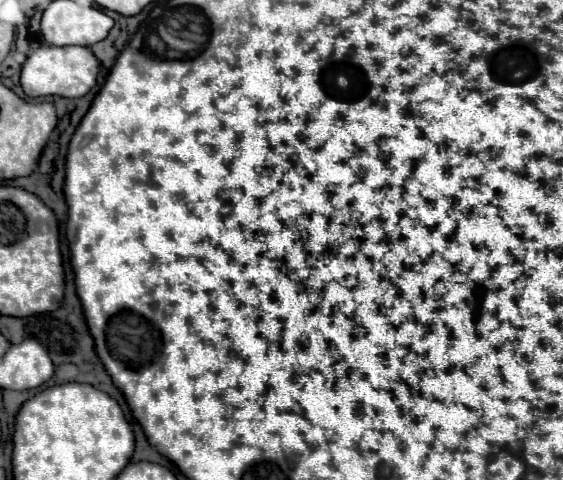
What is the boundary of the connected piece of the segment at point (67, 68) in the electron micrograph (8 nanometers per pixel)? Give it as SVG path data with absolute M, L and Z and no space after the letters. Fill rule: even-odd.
M40 46L24 62L20 84L22 84L22 90L30 98L50 96L50 94L58 94L64 98L82 98L96 84L98 70L100 70L100 62L96 60L96 56L92 54L90 48L84 48L84 46L68 46L68 48Z

